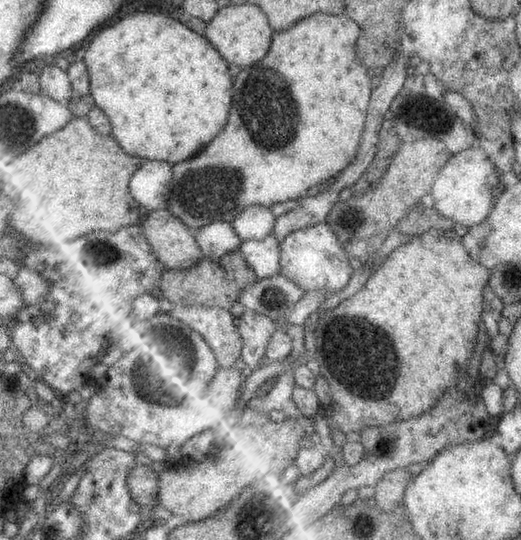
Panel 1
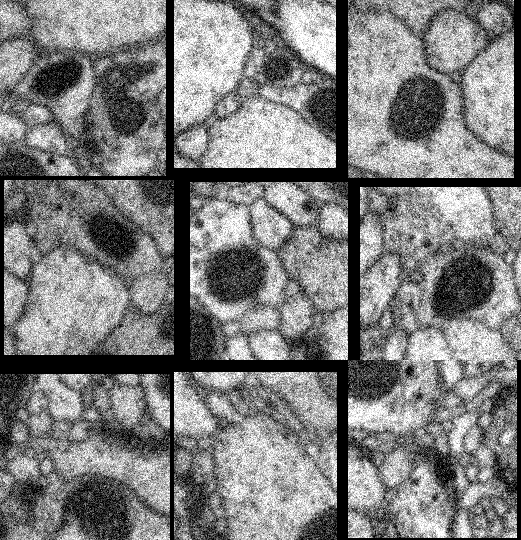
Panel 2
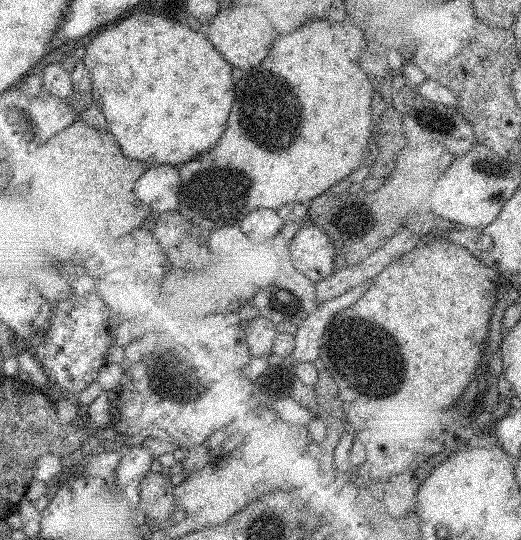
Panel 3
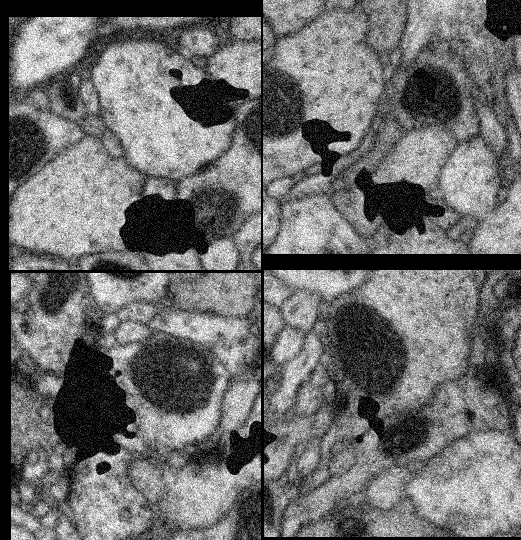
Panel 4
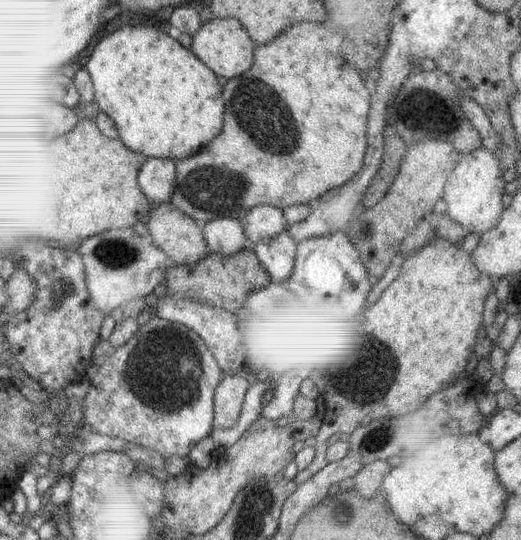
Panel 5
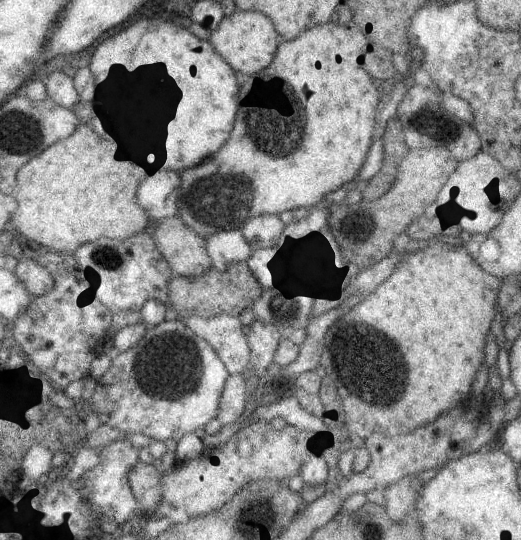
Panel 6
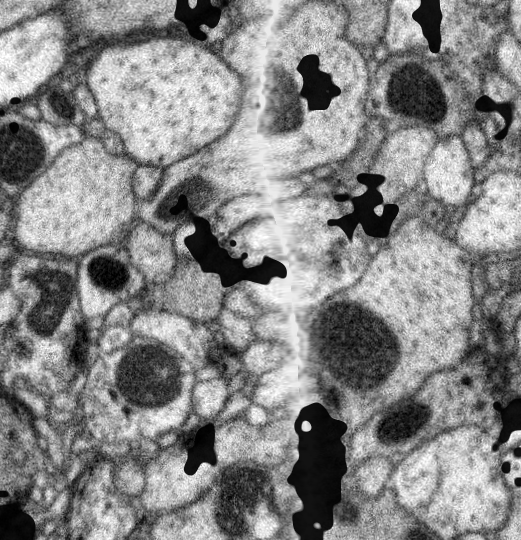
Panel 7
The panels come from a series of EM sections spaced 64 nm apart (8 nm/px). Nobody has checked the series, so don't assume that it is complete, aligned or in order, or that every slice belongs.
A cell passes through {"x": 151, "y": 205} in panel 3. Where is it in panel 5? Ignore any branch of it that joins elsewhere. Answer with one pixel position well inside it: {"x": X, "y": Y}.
{"x": 159, "y": 174}

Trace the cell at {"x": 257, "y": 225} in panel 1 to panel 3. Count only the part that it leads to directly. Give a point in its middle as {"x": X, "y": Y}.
{"x": 261, "y": 226}

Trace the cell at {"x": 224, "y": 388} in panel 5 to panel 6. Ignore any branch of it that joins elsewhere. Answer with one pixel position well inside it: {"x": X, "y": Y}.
{"x": 235, "y": 394}

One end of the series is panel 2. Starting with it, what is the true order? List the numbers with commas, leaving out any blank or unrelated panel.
2, 7, 4, 5, 1, 6, 3

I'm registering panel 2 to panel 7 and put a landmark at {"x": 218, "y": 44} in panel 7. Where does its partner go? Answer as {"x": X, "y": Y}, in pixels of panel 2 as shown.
{"x": 488, "y": 35}

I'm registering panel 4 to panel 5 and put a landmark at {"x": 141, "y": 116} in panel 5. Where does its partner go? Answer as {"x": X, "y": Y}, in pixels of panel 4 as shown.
{"x": 149, "y": 136}

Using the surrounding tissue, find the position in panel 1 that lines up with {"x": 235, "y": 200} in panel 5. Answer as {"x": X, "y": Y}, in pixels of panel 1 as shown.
{"x": 223, "y": 200}

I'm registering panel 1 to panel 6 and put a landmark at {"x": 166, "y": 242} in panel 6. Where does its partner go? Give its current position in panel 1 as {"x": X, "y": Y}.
{"x": 162, "y": 236}

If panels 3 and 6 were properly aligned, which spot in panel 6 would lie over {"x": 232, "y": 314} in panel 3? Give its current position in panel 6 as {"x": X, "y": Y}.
{"x": 239, "y": 322}

